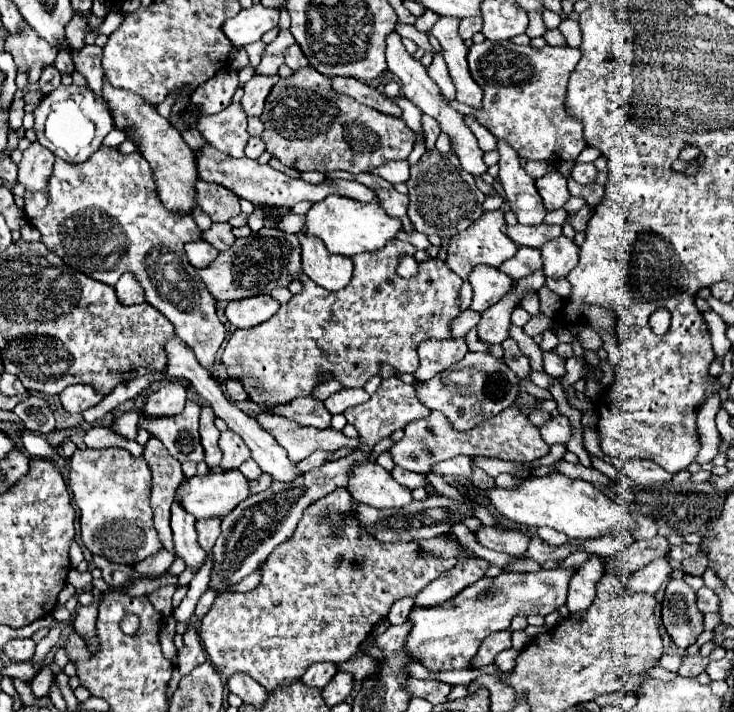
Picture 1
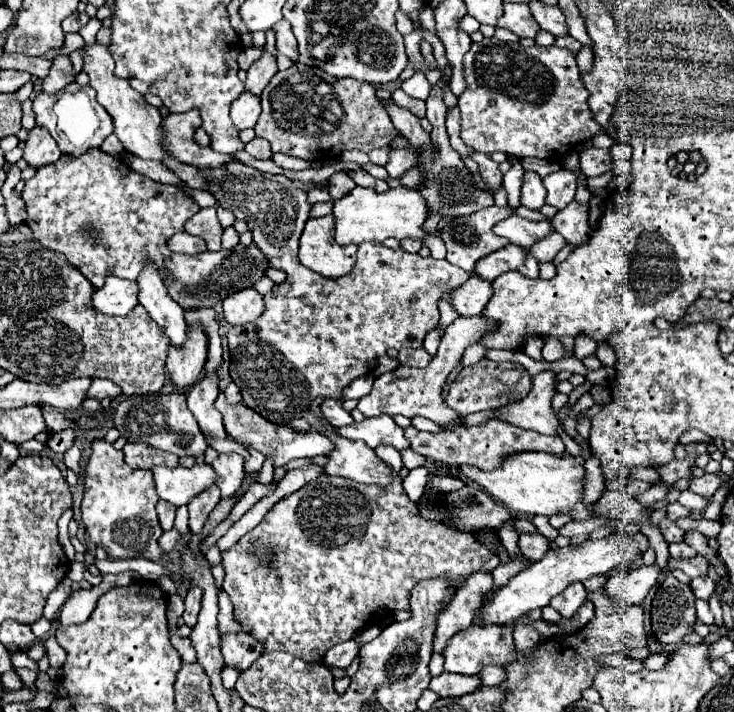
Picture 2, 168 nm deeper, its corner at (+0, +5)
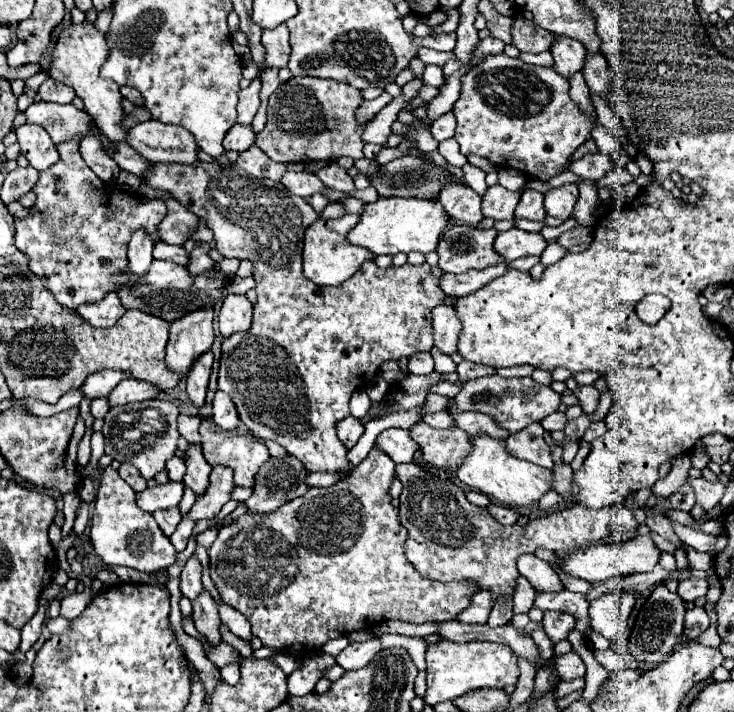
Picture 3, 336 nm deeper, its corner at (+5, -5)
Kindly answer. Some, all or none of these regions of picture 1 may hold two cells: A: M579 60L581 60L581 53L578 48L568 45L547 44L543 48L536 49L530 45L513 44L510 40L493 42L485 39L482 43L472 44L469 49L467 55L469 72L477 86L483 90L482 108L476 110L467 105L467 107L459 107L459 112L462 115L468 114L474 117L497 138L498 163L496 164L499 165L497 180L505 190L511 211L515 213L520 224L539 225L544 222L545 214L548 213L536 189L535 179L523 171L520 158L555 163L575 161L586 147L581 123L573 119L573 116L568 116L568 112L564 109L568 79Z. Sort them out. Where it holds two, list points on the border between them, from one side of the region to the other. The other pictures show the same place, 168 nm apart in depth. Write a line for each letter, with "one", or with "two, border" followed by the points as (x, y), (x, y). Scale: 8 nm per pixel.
A: two, border (497, 138), (502, 138), (520, 157)

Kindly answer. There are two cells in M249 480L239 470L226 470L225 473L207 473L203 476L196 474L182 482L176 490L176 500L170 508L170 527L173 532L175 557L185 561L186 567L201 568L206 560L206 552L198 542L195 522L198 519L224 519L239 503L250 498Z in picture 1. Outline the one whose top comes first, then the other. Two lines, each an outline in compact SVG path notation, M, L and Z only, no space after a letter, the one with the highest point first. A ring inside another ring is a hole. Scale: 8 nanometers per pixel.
M226 470L225 473L207 473L203 476L196 474L182 482L176 490L176 500L193 515L195 519L224 519L239 503L250 498L249 480L239 470Z
M173 500L170 508L170 527L173 532L175 557L185 561L186 567L201 568L206 560L206 552L198 542L195 522L198 519L181 506L181 502Z

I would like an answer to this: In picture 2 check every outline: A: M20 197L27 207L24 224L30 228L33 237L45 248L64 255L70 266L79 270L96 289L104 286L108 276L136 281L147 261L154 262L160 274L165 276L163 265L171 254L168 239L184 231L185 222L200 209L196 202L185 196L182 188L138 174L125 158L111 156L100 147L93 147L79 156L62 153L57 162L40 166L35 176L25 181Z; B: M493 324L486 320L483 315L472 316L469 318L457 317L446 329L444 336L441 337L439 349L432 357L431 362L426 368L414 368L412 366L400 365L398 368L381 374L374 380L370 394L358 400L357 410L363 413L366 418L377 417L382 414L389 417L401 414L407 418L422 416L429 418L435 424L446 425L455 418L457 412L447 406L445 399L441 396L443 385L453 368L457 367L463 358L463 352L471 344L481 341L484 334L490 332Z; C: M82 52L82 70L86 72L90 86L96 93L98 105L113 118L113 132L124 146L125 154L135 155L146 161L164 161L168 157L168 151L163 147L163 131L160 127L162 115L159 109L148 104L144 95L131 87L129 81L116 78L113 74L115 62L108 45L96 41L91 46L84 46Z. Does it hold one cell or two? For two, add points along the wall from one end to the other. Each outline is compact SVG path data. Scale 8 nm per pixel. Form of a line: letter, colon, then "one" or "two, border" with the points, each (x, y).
A: one
B: one
C: one

